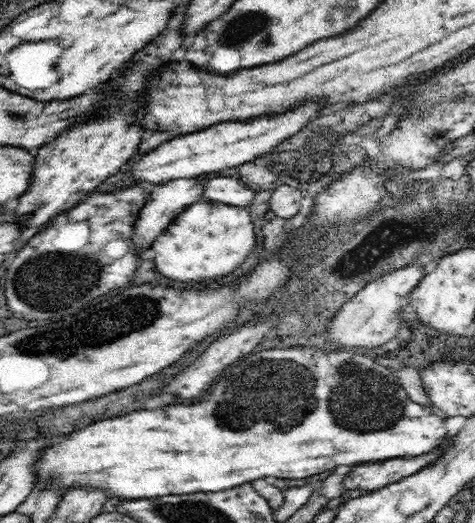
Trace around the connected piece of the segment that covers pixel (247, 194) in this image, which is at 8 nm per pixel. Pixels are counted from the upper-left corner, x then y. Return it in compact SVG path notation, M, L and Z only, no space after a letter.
M214 177L204 183L204 197L210 201L220 201L228 205L250 205L254 201L254 191L234 177Z

